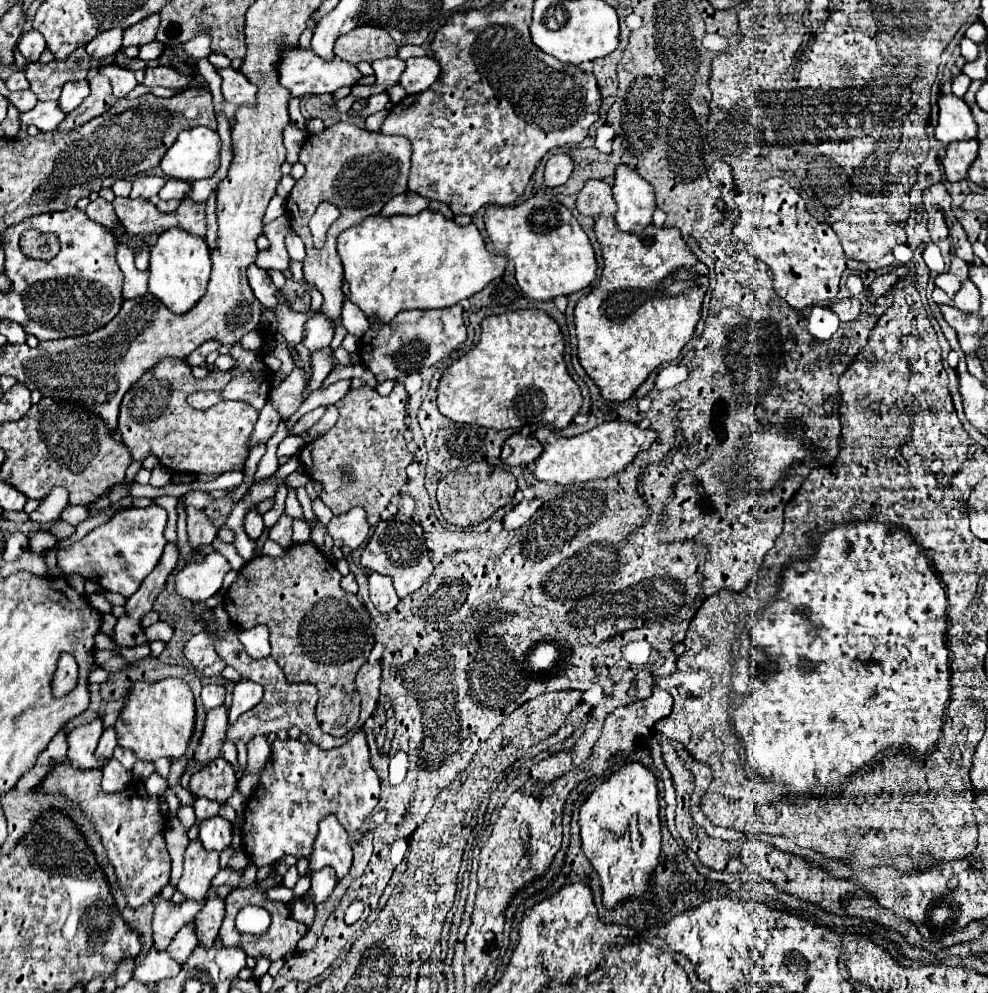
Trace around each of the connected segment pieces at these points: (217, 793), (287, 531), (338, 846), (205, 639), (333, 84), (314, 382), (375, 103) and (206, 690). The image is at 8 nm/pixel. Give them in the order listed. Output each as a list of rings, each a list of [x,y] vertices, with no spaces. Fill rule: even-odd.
[[[219,756],[211,764],[207,764],[203,770],[191,776],[189,790],[195,796],[203,796],[207,800],[225,804],[235,792],[235,786],[237,786],[237,778],[233,774],[231,764],[223,756]]]
[[[283,514],[283,516],[279,518],[279,522],[269,530],[269,538],[271,538],[273,542],[277,542],[279,546],[289,548],[289,546],[293,544],[293,542],[291,542],[291,522],[293,522],[293,518],[287,516],[287,514]]]
[[[327,816],[319,824],[319,834],[313,844],[313,856],[309,860],[311,870],[331,866],[337,874],[337,882],[343,880],[351,868],[353,852],[347,830],[337,822],[335,816]]]
[[[199,632],[197,636],[193,636],[187,642],[183,654],[207,678],[219,676],[219,672],[227,666],[225,662],[221,662],[219,654],[215,652],[213,638],[209,638],[209,634],[205,634],[205,632]]]
[[[283,48],[279,58],[279,82],[287,90],[291,90],[291,96],[303,96],[303,94],[333,94],[341,86],[353,86],[361,78],[361,72],[355,64],[345,62],[341,58],[325,60],[311,52],[311,48]]]
[[[331,346],[319,352],[311,352],[311,368],[313,368],[313,376],[311,376],[311,390],[319,388],[323,384],[323,380],[327,378],[327,374],[331,372],[333,364],[331,364]]]
[[[381,92],[381,94],[377,94],[377,96],[371,96],[371,98],[369,98],[369,104],[367,104],[367,108],[363,108],[361,112],[355,112],[355,110],[351,110],[351,114],[357,114],[357,116],[363,116],[363,118],[367,118],[367,116],[371,116],[371,114],[375,114],[375,112],[383,110],[383,108],[387,106],[387,102],[389,102],[389,94],[387,94],[387,92]]]
[[[207,684],[207,686],[203,686],[201,700],[203,700],[207,710],[221,706],[225,702],[225,686],[219,686],[219,684]]]

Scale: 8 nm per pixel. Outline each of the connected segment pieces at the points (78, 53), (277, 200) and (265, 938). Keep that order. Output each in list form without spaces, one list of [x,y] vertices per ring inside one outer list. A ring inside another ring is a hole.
[[[77,48],[65,60],[53,60],[51,64],[27,64],[27,80],[39,100],[57,100],[67,80],[83,80],[89,74],[89,54],[85,48]]]
[[[273,196],[271,198],[271,202],[269,202],[269,206],[267,206],[267,212],[265,212],[265,224],[269,224],[269,222],[273,222],[275,218],[279,218],[279,216],[283,216],[285,214],[285,198],[281,198],[281,196]]]
[[[233,890],[227,896],[227,902],[225,902],[227,916],[225,916],[225,922],[223,922],[223,928],[221,928],[219,936],[221,936],[221,940],[223,940],[223,934],[225,934],[225,938],[229,936],[233,940],[233,944],[235,946],[239,944],[247,952],[247,956],[251,956],[251,958],[267,958],[269,962],[287,958],[287,954],[293,954],[295,948],[297,948],[297,942],[307,934],[307,928],[305,928],[305,924],[295,922],[289,916],[289,910],[287,910],[287,906],[283,906],[283,902],[271,902],[271,900],[267,900],[265,892],[257,892],[257,896],[261,898],[261,908],[265,908],[271,914],[271,926],[269,926],[269,930],[265,934],[261,934],[261,936],[245,936],[245,934],[239,934],[235,930],[235,916],[239,912],[239,908],[237,908],[237,904],[239,904],[239,890]]]

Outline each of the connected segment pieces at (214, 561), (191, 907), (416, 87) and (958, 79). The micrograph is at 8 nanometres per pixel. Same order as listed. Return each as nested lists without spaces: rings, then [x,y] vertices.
[[[213,550],[203,560],[191,562],[177,572],[177,594],[189,602],[203,602],[221,590],[223,578],[229,570],[229,560],[221,552]]]
[[[157,898],[155,912],[153,912],[153,948],[165,950],[171,942],[171,938],[177,934],[177,930],[197,916],[201,906],[205,904],[205,898],[201,902],[185,900],[181,904],[175,904],[165,898]]]
[[[429,56],[425,58],[409,58],[407,60],[407,70],[403,72],[399,84],[409,92],[409,94],[419,94],[427,90],[437,78],[439,78],[437,62]]]
[[[965,74],[955,76],[955,78],[953,78],[953,94],[959,96],[959,98],[963,98],[965,92],[967,92],[967,88],[969,88],[969,84],[971,84],[969,76],[965,76]]]

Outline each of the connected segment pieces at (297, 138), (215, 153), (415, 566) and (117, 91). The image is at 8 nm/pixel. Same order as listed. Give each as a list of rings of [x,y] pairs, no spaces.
[[[287,124],[283,134],[285,134],[285,148],[287,148],[287,162],[295,164],[299,148],[305,142],[305,134],[299,128],[295,128],[293,124]]]
[[[189,128],[177,136],[159,166],[165,176],[185,182],[211,178],[219,168],[219,150],[221,140],[215,130]]]
[[[397,514],[389,524],[387,522],[379,522],[375,526],[375,532],[369,540],[369,544],[365,546],[363,554],[361,554],[361,566],[385,574],[393,580],[397,596],[405,598],[411,592],[419,590],[421,584],[431,576],[433,572],[433,564],[427,558],[427,548],[425,548],[425,538],[423,538],[423,530],[419,524],[415,524],[413,520],[405,518],[403,514]]]
[[[101,66],[99,72],[103,72],[103,74],[111,80],[115,98],[123,98],[123,96],[127,96],[127,94],[137,86],[137,80],[135,80],[133,70],[119,68],[119,66]]]

